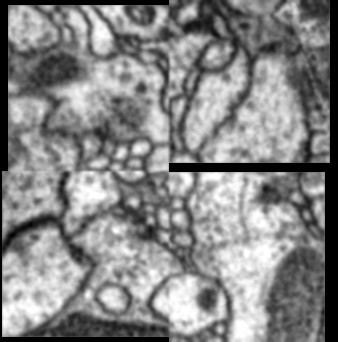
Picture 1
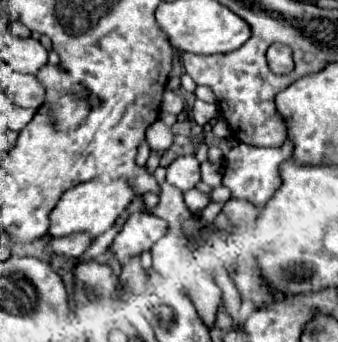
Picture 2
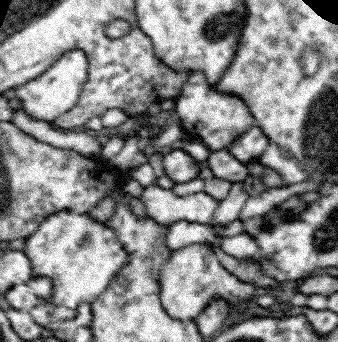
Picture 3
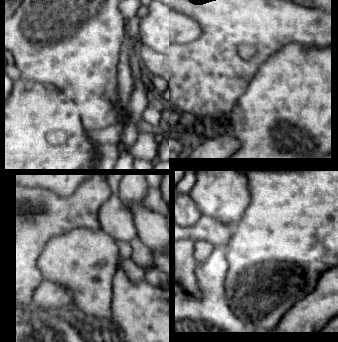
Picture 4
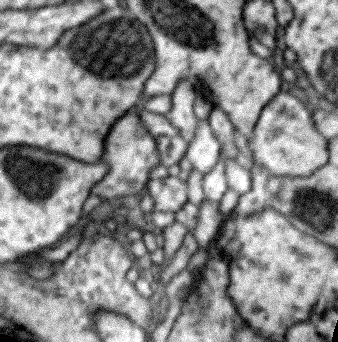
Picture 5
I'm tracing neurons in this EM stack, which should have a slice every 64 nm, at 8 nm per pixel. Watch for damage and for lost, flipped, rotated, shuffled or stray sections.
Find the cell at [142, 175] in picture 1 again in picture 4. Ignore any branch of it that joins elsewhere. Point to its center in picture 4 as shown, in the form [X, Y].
[184, 187]

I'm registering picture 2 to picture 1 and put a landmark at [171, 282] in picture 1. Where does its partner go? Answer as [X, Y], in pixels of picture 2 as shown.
[202, 53]

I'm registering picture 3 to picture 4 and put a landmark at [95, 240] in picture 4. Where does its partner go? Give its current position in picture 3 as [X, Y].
[183, 263]

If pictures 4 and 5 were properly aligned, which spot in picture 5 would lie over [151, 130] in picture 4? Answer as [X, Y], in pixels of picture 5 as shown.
[166, 242]

